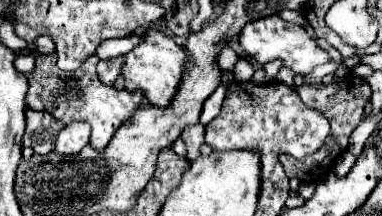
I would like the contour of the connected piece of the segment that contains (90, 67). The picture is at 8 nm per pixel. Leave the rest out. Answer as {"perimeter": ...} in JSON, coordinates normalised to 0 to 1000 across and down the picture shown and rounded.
{"perimeter":[[[141,245],[131,255],[94,255],[94,310],[84,338],[68,338],[73,366],[73,440],[68,486],[89,514],[126,514],[157,569],[183,579],[194,560],[225,560],[241,588],[241,681],[267,699],[293,625],[309,606],[314,579],[346,551],[346,523],[372,486],[377,431],[372,421],[309,421],[288,394],[272,394],[251,338],[257,255],[236,255],[194,338],[162,338],[147,301]]]}

